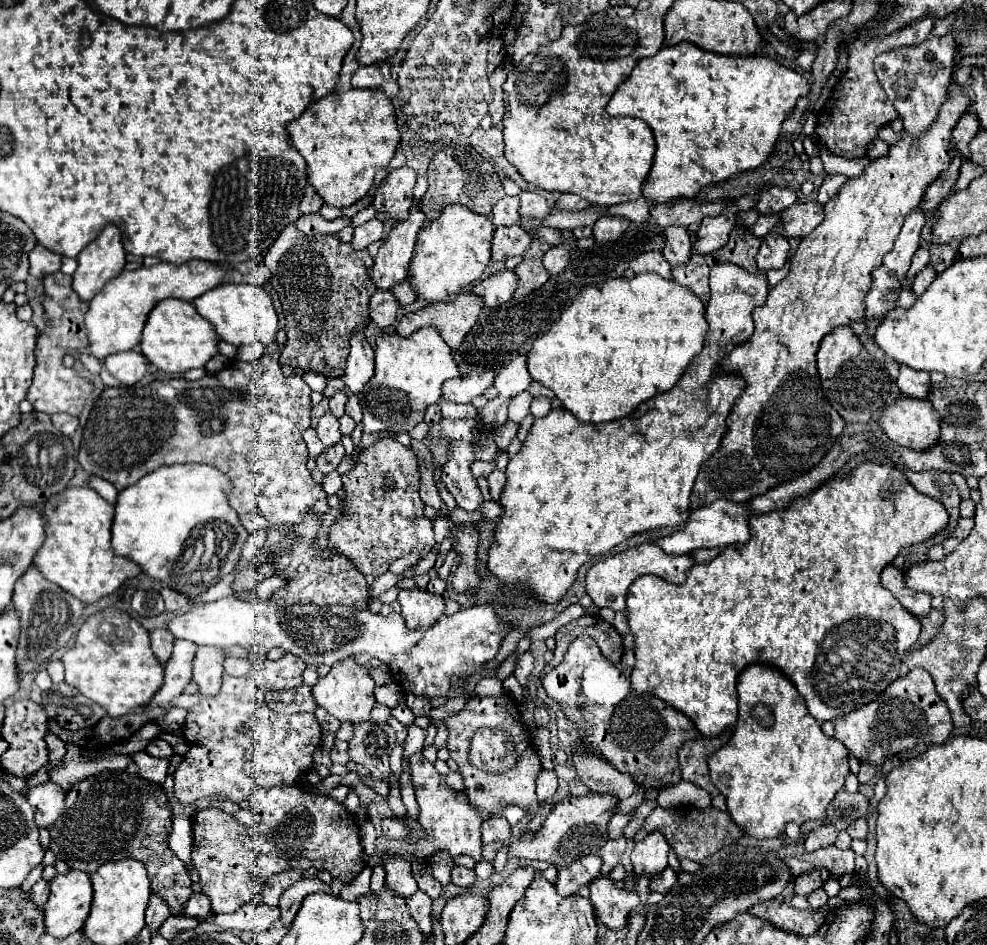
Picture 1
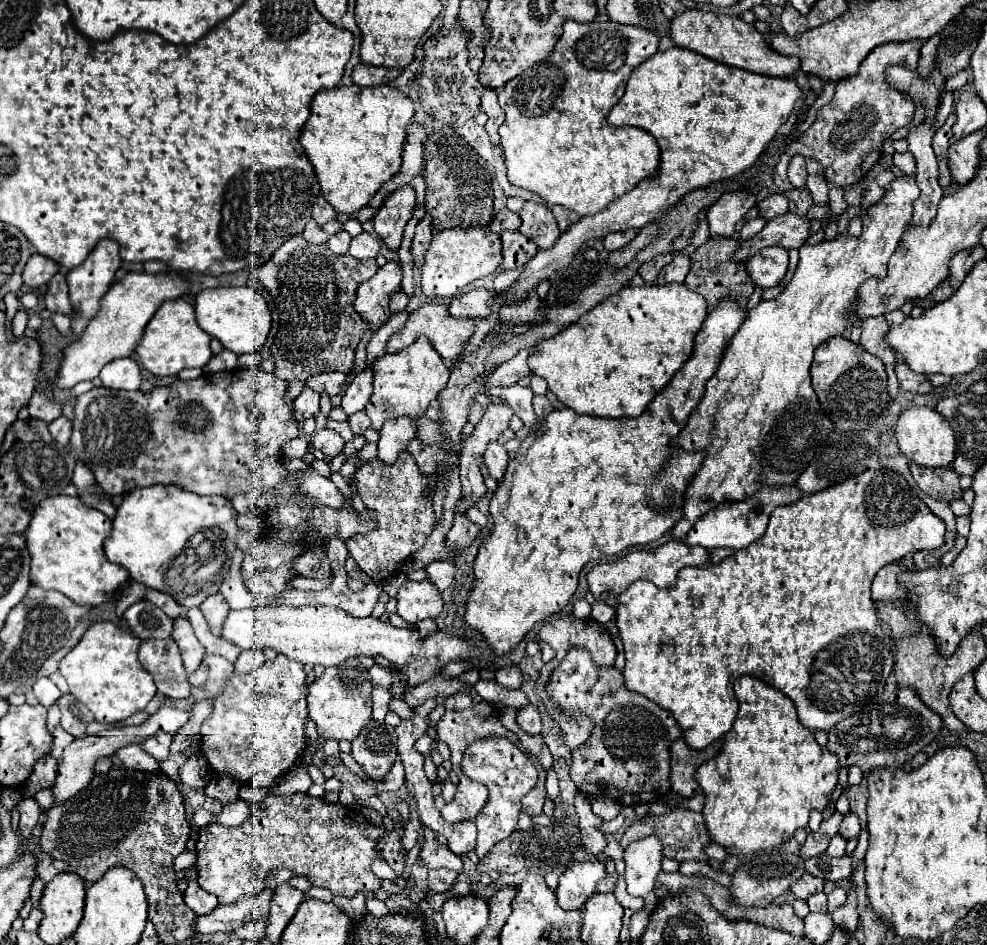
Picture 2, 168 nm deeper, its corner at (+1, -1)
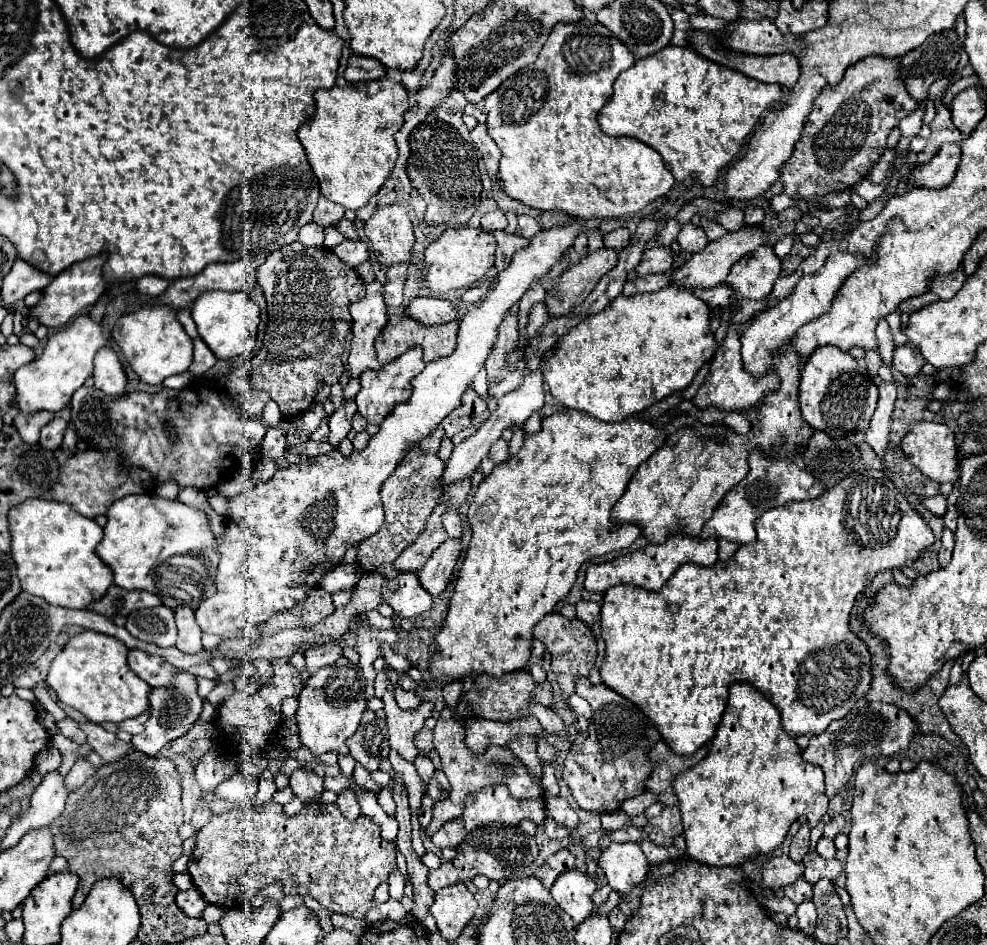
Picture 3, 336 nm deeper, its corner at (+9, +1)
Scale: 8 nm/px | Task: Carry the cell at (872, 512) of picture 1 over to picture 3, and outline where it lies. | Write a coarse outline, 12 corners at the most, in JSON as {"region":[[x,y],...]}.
{"region":[[881,470],[613,586],[601,682],[675,754],[729,686],[791,736],[871,686],[849,630],[935,540]]}

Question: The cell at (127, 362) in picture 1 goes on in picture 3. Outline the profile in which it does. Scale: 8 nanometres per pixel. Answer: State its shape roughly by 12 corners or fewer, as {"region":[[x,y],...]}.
{"region":[[111,346],[95,356],[95,388],[119,396],[125,372]]}

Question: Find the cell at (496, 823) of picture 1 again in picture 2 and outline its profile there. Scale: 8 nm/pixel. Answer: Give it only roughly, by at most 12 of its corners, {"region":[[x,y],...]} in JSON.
{"region":[[477,738],[461,768],[489,788],[475,818],[477,856],[517,828],[537,784],[509,738]]}

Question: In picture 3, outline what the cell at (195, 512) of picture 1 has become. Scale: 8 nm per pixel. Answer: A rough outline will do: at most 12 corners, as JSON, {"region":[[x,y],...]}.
{"region":[[157,494],[107,512],[97,556],[169,608],[215,594],[201,510]]}

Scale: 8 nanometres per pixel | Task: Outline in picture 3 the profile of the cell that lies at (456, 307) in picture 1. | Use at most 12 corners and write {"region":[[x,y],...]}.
{"region":[[391,316],[375,340],[379,364],[423,348],[425,364],[455,350],[459,322],[423,326]]}

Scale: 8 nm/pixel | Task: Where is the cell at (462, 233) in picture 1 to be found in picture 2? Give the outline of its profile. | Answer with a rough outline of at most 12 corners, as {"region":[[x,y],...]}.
{"region":[[433,234],[421,292],[447,300],[501,264],[499,234]]}

